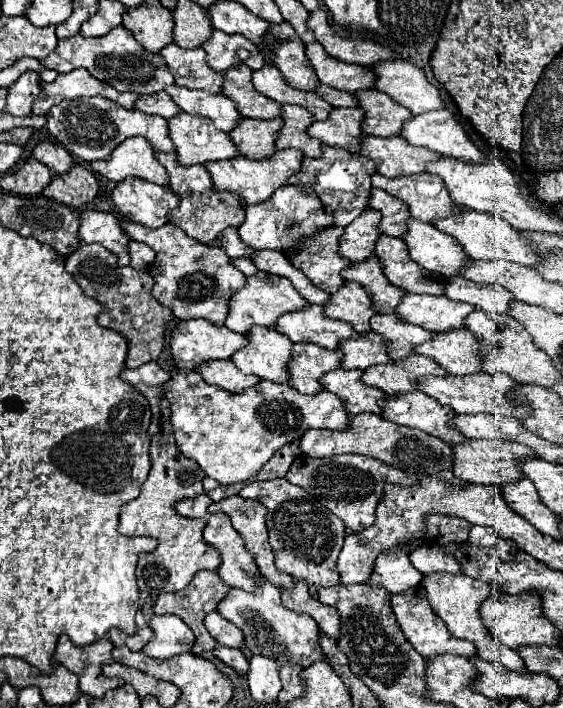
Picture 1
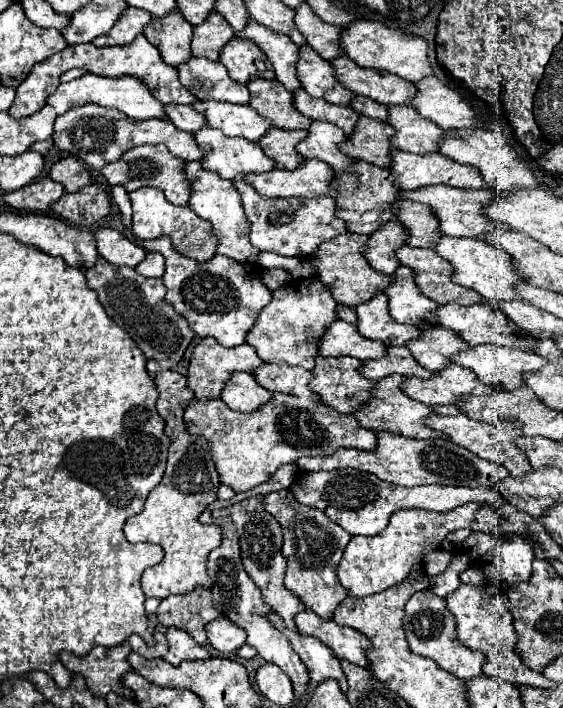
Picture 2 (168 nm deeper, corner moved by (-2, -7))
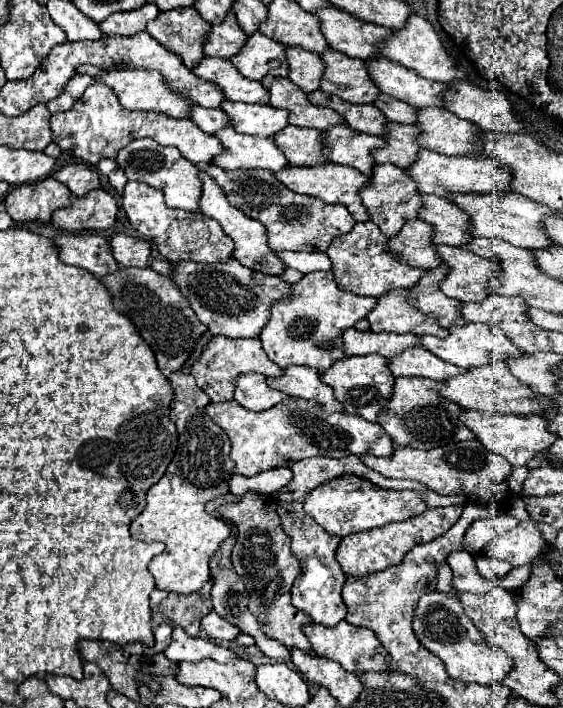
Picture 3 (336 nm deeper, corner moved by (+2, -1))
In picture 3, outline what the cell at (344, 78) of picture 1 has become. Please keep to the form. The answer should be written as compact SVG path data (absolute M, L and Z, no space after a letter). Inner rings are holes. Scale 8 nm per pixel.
M368 58L366 60L368 74L372 82L376 82L378 90L408 102L410 106L440 106L440 92L446 90L442 82L432 82L418 76L414 70L408 70L400 64L394 64L386 58Z

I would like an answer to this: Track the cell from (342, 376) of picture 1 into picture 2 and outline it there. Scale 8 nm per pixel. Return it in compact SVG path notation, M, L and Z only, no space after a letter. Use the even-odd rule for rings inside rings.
M388 376L380 384L376 384L376 388L372 390L374 400L370 400L364 408L360 408L356 412L356 418L360 420L360 424L364 424L364 428L374 430L374 432L384 430L384 432L390 432L390 434L406 436L406 438L418 438L418 440L422 440L422 438L442 438L444 440L446 438L448 440L448 436L444 432L436 432L436 430L432 430L424 424L424 420L432 412L432 406L426 406L426 404L416 402L410 396L406 396L400 388L402 382L404 382L402 376Z

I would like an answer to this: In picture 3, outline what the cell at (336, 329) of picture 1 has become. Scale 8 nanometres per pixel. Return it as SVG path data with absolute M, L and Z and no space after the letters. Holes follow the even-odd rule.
M348 328L342 334L344 354L346 356L366 356L380 354L384 358L394 358L408 346L418 346L418 336L414 334L390 334L390 332L360 332L356 328Z

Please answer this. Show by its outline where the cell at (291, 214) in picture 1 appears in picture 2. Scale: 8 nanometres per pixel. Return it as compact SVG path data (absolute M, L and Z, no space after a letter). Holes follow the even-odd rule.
M236 178L234 188L242 196L242 208L250 222L250 242L262 252L274 252L280 256L294 256L294 258L308 258L316 252L316 248L332 240L340 234L346 234L346 222L336 218L334 210L336 204L328 196L320 196L318 200L304 200L304 198L266 198L260 196L252 184Z

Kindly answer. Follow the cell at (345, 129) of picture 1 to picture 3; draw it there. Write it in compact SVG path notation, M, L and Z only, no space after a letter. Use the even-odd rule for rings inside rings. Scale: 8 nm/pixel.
M386 122L386 132L384 132L386 146L380 150L372 150L374 162L376 164L390 162L398 168L410 166L418 154L418 144L416 144L418 134L420 130L414 124L408 126L398 122Z

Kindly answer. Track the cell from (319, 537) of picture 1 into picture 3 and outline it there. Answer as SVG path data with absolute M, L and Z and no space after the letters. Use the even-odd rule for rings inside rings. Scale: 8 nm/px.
M278 502L276 512L280 514L280 520L284 522L284 532L292 538L292 554L296 554L296 558L300 558L300 566L304 566L304 570L300 572L300 578L292 584L292 604L298 610L304 610L306 614L310 614L314 622L336 626L346 616L346 604L342 602L342 596L340 596L346 576L334 558L342 538L336 534L328 534L316 520L302 514L300 506L294 506L292 502Z

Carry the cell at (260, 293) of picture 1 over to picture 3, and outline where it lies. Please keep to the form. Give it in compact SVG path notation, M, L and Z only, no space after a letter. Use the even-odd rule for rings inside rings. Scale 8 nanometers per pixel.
M330 270L306 274L302 280L292 284L292 290L292 298L280 298L280 302L272 304L272 316L258 338L274 364L282 368L300 364L324 372L332 366L332 362L336 362L336 358L346 356L342 352L342 330L354 326L356 320L366 318L366 314L374 308L376 298L356 296L340 290Z

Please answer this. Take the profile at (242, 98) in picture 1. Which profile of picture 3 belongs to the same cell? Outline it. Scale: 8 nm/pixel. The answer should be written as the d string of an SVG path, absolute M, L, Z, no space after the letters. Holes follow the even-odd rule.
M268 74L262 80L262 84L270 94L268 104L274 108L288 110L290 124L326 130L328 126L342 122L342 118L334 110L326 110L322 106L310 104L306 94L298 86L294 86L288 78L274 78L272 74Z

